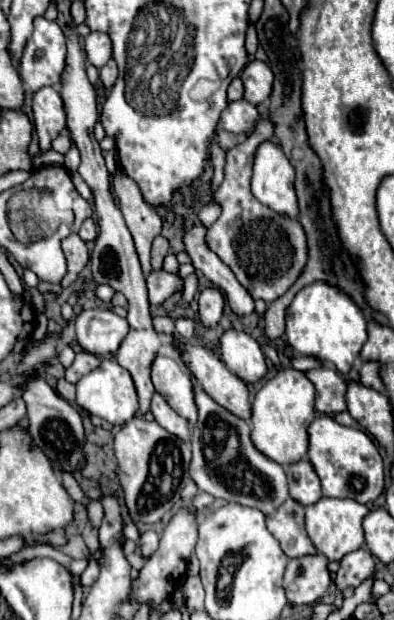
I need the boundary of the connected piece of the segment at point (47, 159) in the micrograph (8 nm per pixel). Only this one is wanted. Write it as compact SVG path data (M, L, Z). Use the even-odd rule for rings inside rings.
M49 149L47 153L43 153L39 157L33 157L33 167L35 165L63 165L63 155Z

